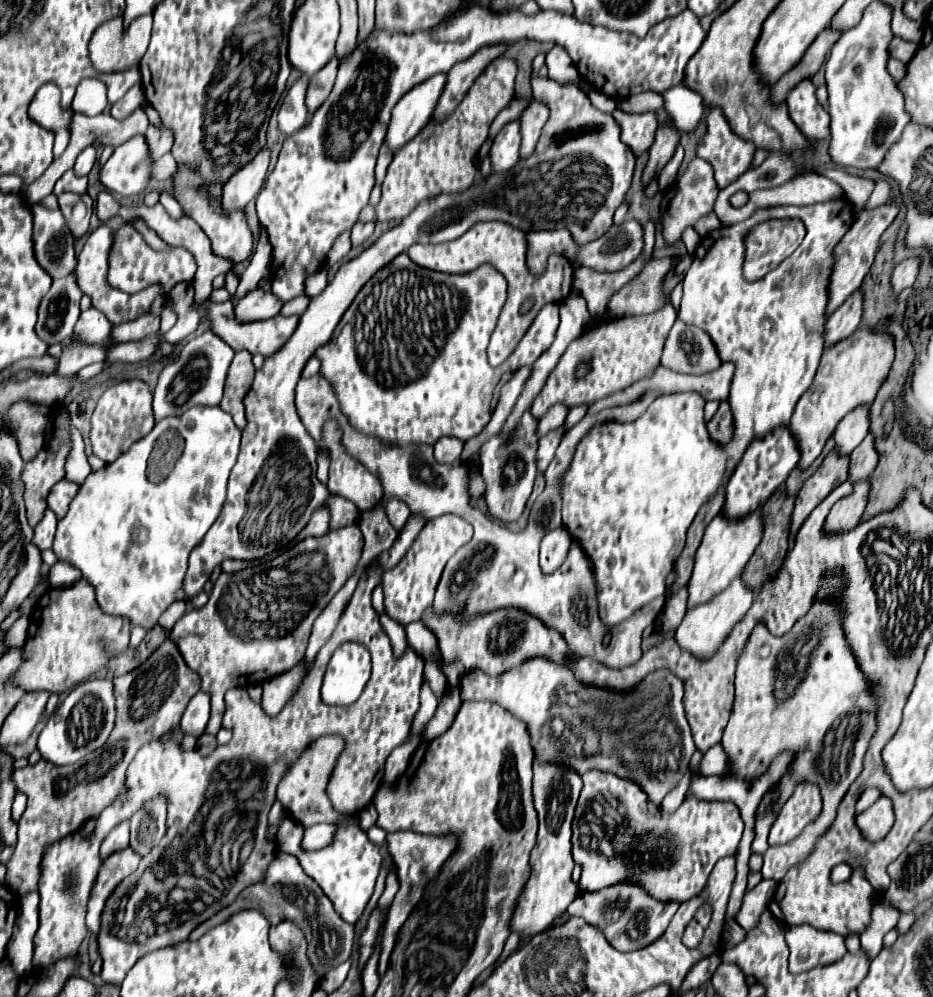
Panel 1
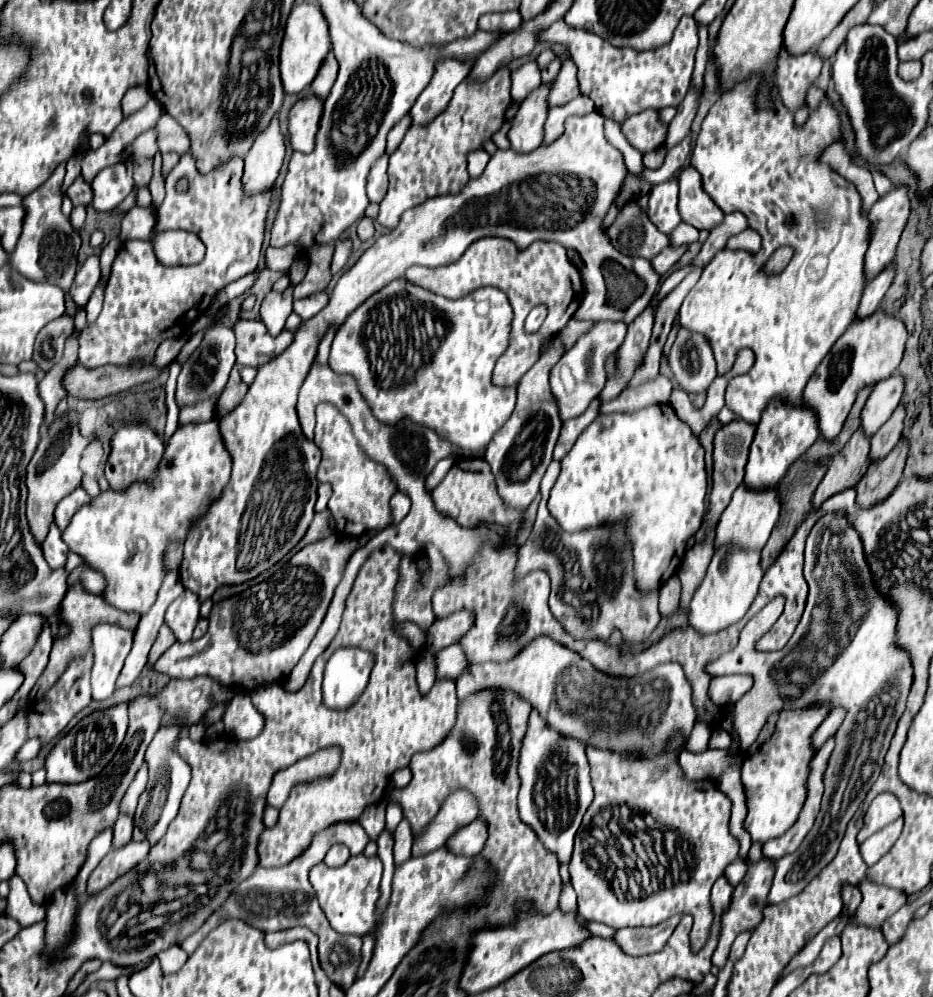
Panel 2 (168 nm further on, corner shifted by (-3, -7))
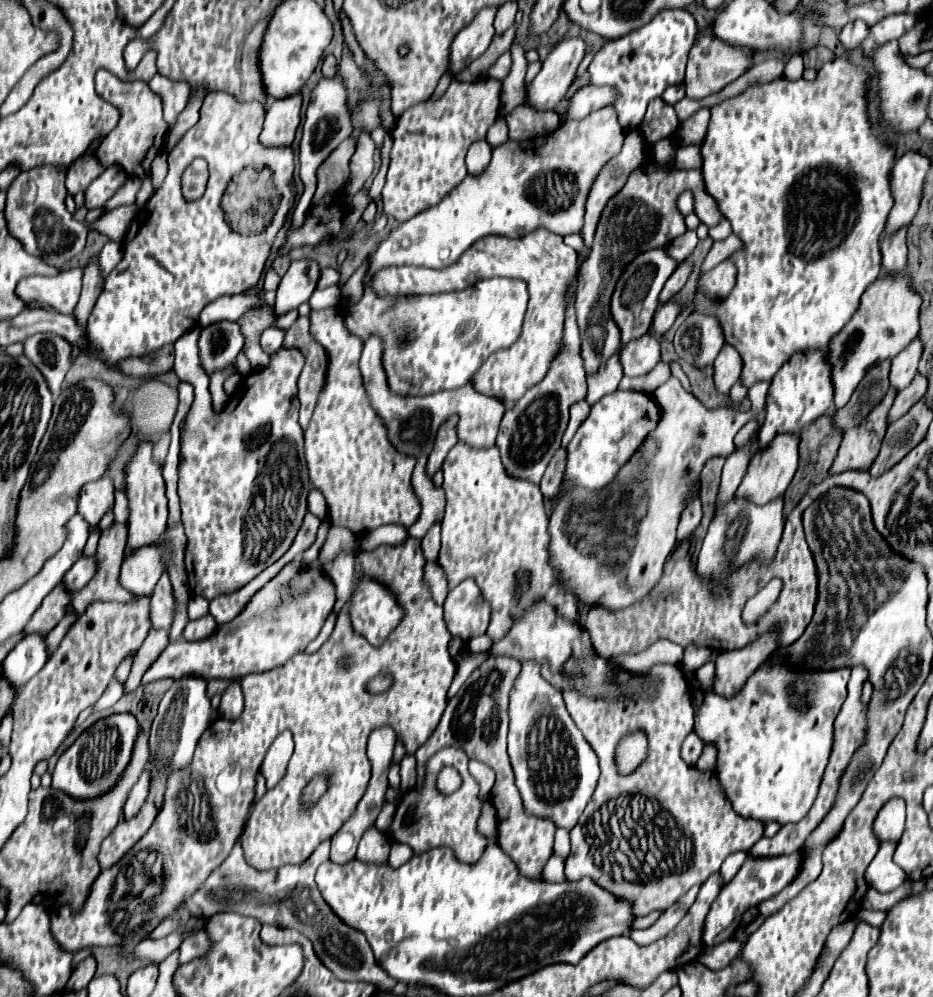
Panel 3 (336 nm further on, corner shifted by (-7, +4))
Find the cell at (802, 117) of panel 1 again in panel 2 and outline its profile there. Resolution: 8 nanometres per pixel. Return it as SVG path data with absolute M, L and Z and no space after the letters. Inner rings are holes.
M786 47L780 49L774 69L774 81L780 87L780 97L790 111L796 111L806 103L806 89L820 75L822 59L818 57L816 47L802 55L790 55Z

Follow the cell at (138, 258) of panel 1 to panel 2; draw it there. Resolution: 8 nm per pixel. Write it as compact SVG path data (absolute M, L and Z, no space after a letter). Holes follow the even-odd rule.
M190 151L184 153L184 157L180 157L178 165L176 165L176 167L168 173L168 177L166 177L166 197L164 197L164 203L156 209L156 231L163 232L180 229L189 232L194 231L194 233L202 239L202 243L206 245L206 255L204 255L204 259L202 259L198 265L188 265L188 267L182 267L182 265L180 265L180 267L166 267L166 265L162 265L162 263L156 259L156 253L154 253L154 247L152 247L150 241L126 241L126 243L120 247L116 259L114 259L114 263L112 263L112 275L110 275L108 287L106 287L106 297L104 297L102 313L98 315L98 319L96 319L92 325L86 323L86 327L80 331L80 365L82 365L82 367L86 367L86 369L98 369L98 367L104 367L104 365L130 365L130 363L134 363L134 361L140 361L142 365L150 365L152 359L154 359L156 347L158 347L164 339L180 337L180 335L182 335L182 329L178 329L178 327L180 327L180 319L182 319L194 305L200 305L200 303L204 301L204 309L206 309L206 305L208 305L208 303L210 303L210 301L212 301L212 299L214 299L228 283L232 283L232 281L244 277L246 273L250 273L250 271L254 271L254 269L258 267L258 261L260 261L260 249L262 249L262 241L264 241L264 229L266 229L266 215L268 215L268 209L270 209L270 203L272 203L272 187L270 187L268 191L260 193L260 195L244 195L244 191L242 191L242 167L244 167L244 163L242 163L240 157L230 157L228 161L218 163L208 175L200 175L200 173L196 171L194 157L192 157Z

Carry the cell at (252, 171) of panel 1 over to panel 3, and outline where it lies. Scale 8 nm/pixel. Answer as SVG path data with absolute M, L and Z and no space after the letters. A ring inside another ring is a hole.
M300 96L274 100L266 110L266 120L260 132L260 144L266 148L288 148L300 124Z

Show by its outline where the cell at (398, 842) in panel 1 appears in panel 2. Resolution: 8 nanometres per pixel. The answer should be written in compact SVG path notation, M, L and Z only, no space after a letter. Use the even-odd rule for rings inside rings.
M478 817L470 825L458 829L456 837L452 837L450 845L446 845L446 847L448 847L448 851L452 851L456 855L474 857L484 849L486 839L488 839L488 827L486 827L484 819Z

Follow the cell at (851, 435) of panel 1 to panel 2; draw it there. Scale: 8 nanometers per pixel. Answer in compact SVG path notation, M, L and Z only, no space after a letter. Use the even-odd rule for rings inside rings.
M894 373L888 379L876 383L862 411L862 429L866 435L874 435L878 427L884 421L888 421L892 411L900 405L902 393L904 393L904 377L900 373Z

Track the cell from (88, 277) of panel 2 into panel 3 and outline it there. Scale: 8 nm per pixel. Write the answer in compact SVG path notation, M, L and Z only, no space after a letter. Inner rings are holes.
M70 268L52 278L30 276L18 284L16 294L26 302L42 300L44 304L52 306L56 312L72 314L72 310L80 298L82 276L84 276L84 268Z

